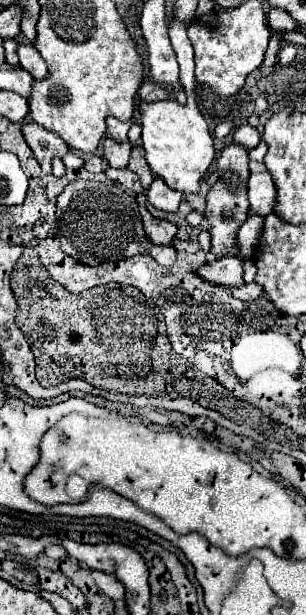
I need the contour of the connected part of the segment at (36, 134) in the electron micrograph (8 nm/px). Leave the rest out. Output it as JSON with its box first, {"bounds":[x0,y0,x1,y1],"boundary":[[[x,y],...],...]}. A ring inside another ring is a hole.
{"bounds":[22,122,68,177],"boundary":[[[36,122],[24,124],[22,126],[22,134],[24,134],[30,150],[34,152],[38,164],[42,166],[42,170],[46,174],[52,172],[56,177],[62,177],[66,172],[66,167],[60,158],[68,154],[66,142],[60,140],[58,134],[52,134],[48,130],[44,130]],[[52,158],[54,158],[53,162]]]}

